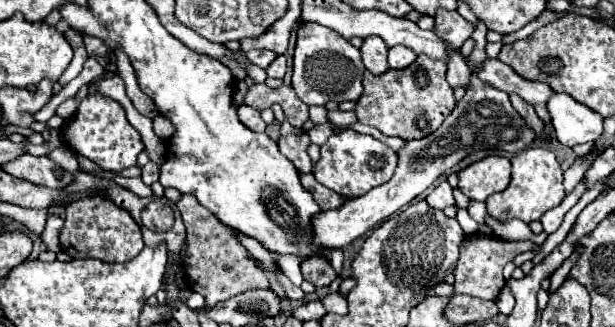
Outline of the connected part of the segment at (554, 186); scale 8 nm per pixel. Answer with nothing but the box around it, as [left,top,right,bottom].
[486,147,566,223]

